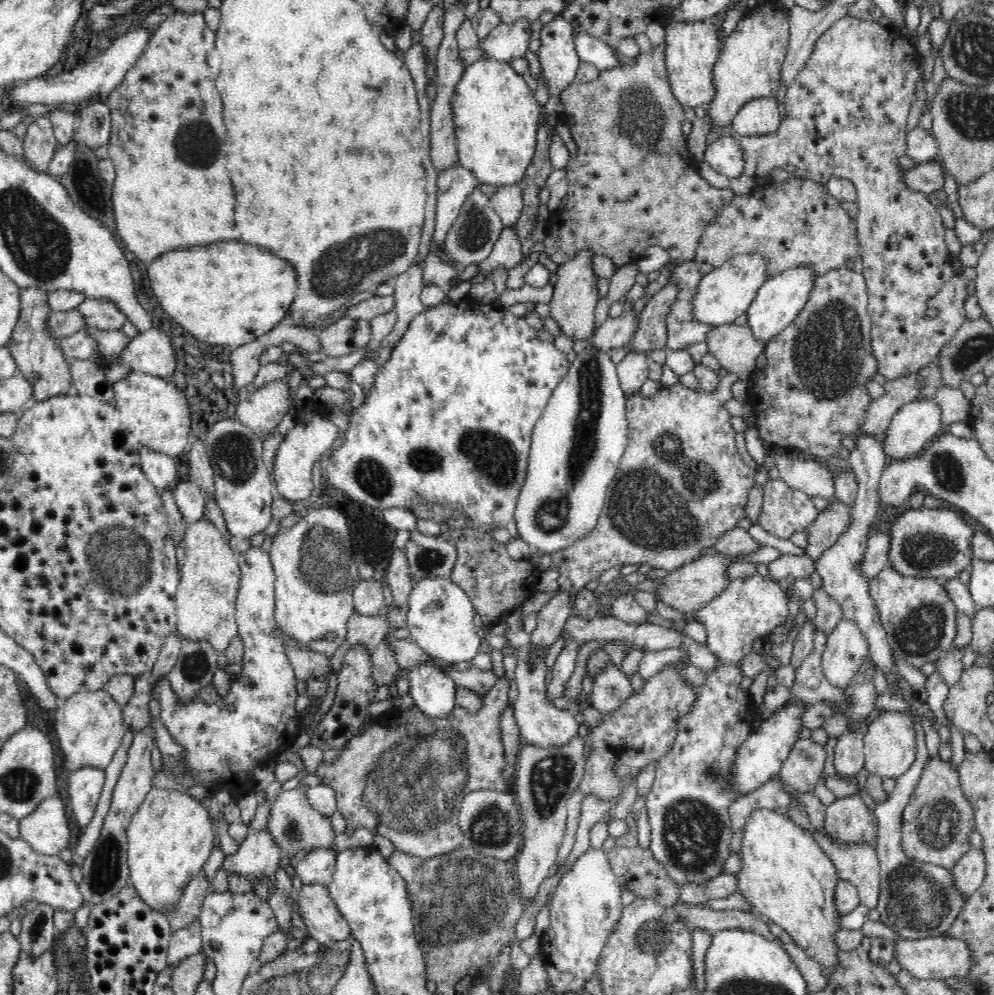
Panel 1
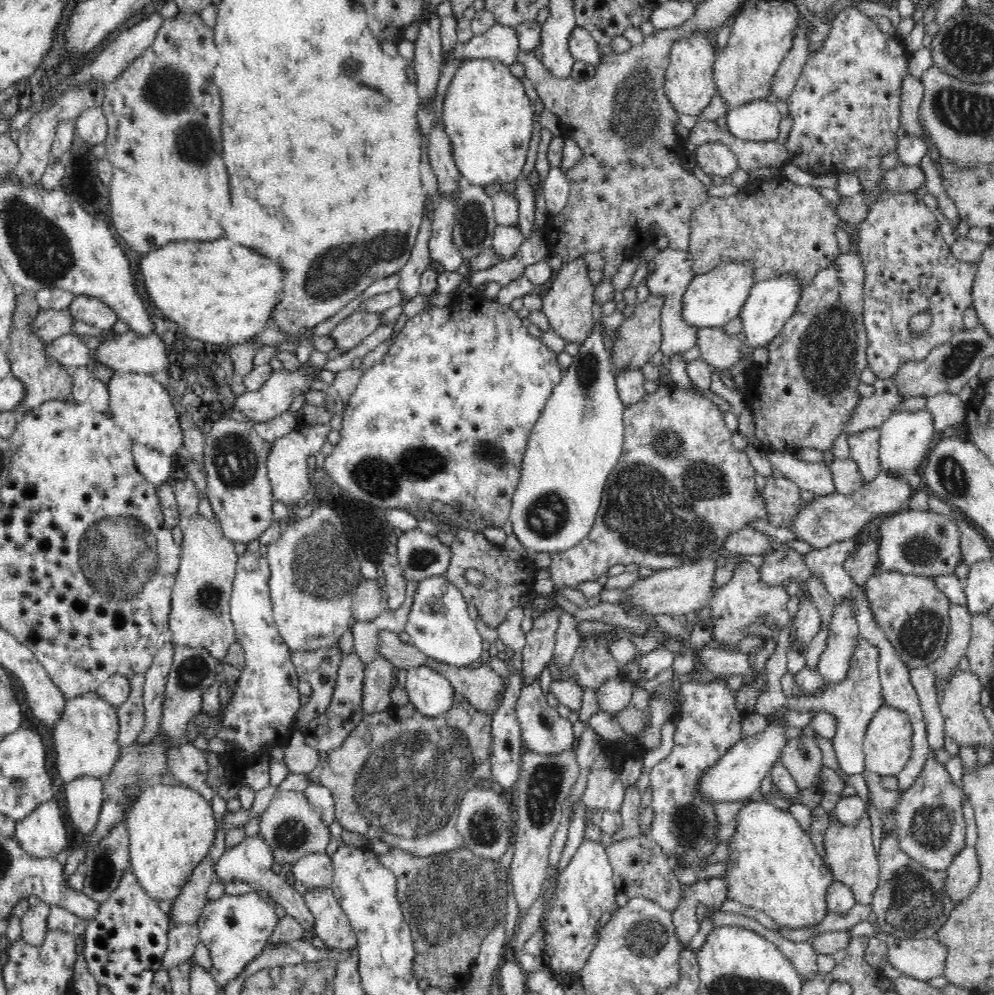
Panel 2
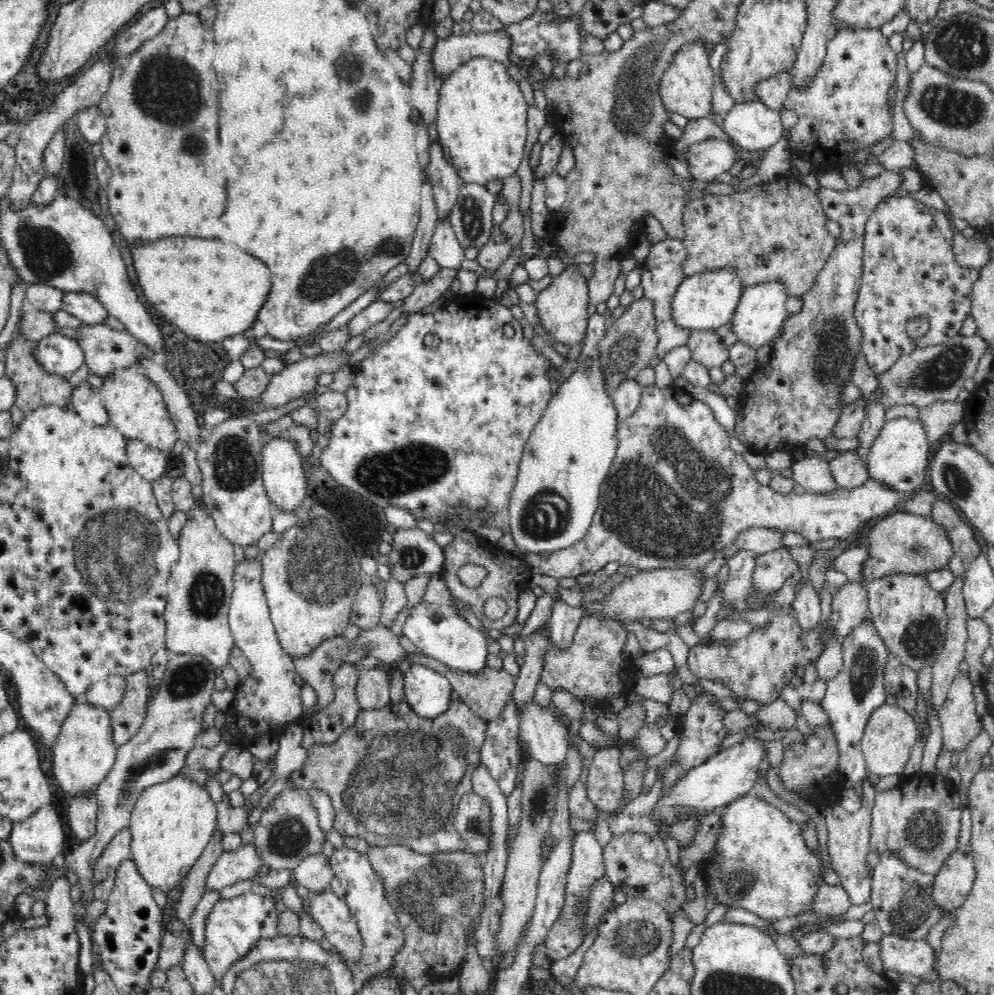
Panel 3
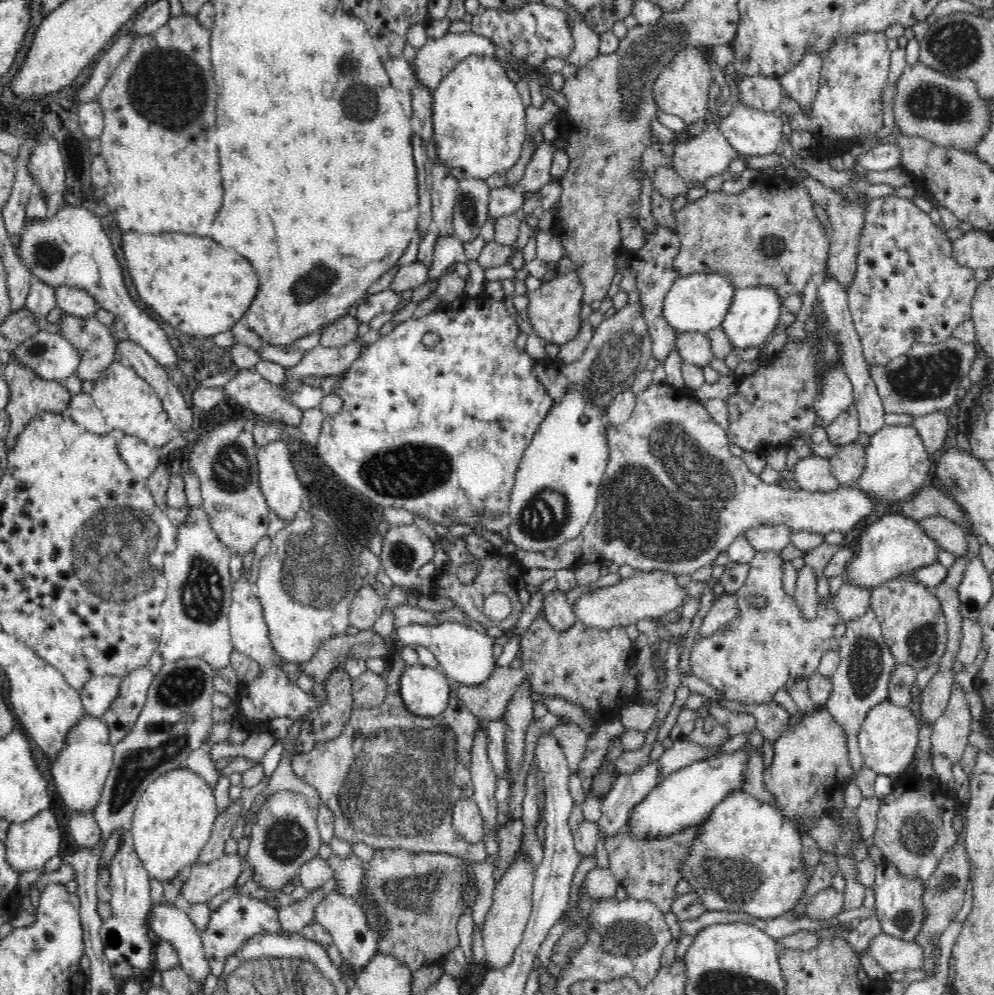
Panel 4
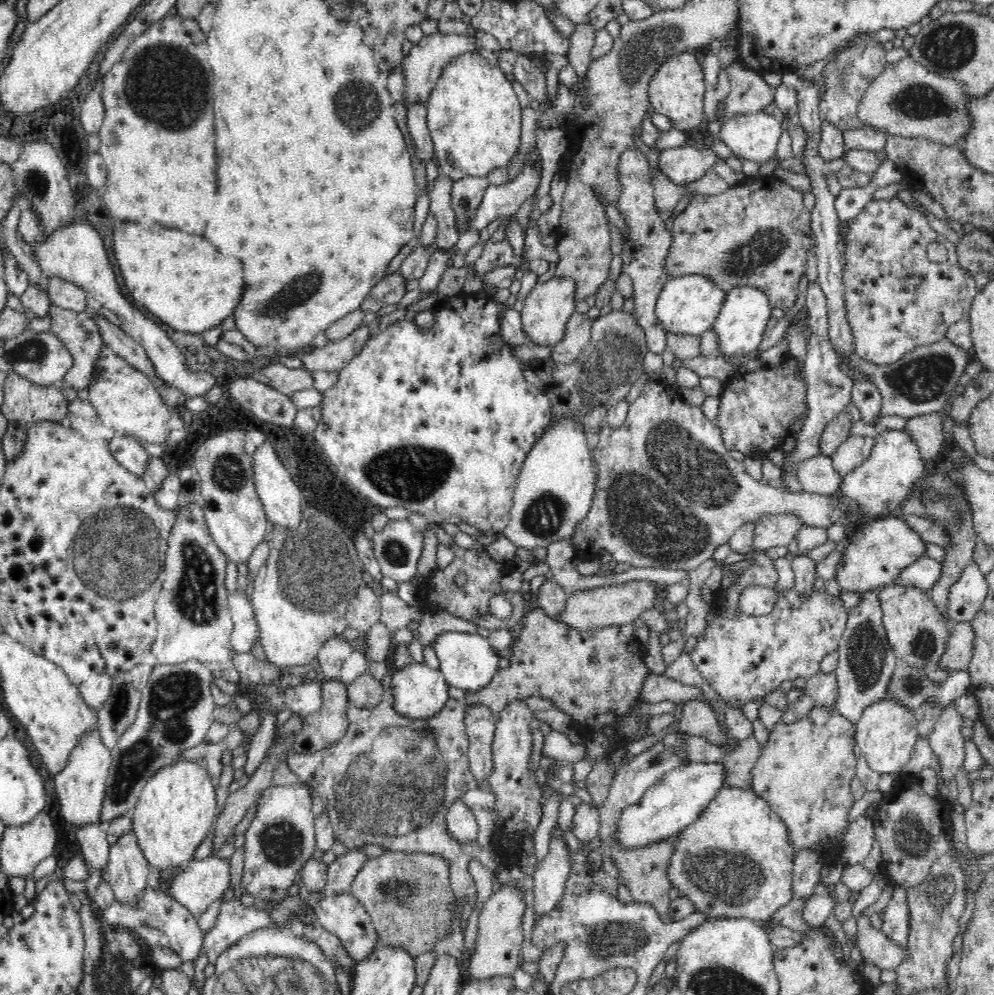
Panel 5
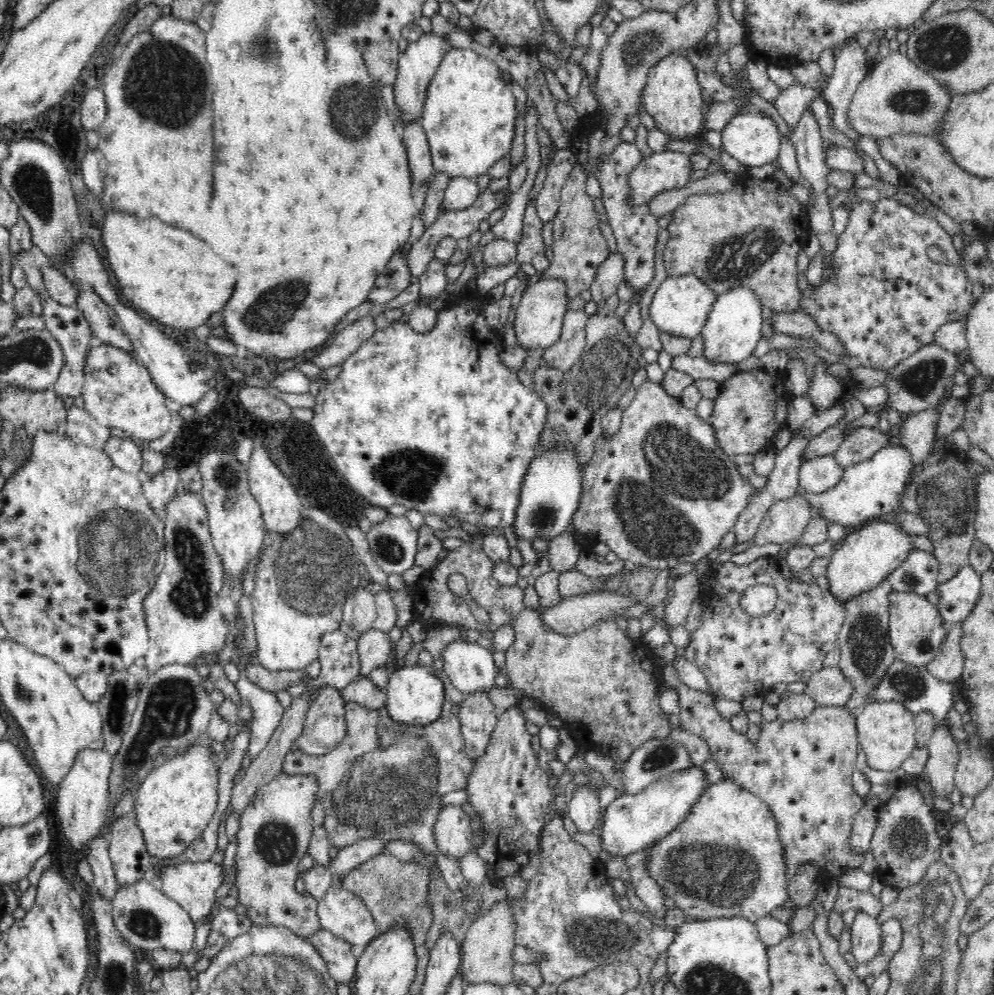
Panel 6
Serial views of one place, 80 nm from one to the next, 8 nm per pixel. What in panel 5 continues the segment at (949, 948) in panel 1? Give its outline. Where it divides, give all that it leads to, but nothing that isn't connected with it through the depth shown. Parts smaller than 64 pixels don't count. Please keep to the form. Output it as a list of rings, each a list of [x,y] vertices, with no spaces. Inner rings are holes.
[[[858,917],[855,936],[864,963],[884,970],[894,970],[907,956],[907,948],[894,944],[892,939],[870,925],[870,919]]]

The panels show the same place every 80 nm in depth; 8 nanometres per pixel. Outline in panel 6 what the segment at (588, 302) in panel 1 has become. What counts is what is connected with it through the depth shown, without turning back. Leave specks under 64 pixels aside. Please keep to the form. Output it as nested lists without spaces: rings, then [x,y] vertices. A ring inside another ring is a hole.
[[[539,280],[530,284],[523,292],[522,299],[511,316],[516,333],[516,341],[528,352],[539,353],[552,346],[561,336],[564,314],[568,310],[568,295],[566,295],[566,283],[562,280]]]

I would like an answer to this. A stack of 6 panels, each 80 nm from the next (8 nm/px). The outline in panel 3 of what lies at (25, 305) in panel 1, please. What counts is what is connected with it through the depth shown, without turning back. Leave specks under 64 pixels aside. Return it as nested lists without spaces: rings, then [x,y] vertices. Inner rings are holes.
[[[18,333],[17,335],[14,334],[5,350],[5,376],[11,380],[16,390],[14,404],[9,410],[14,426],[20,424],[26,416],[36,411],[37,408],[46,405],[65,407],[70,404],[73,388],[68,383],[68,377],[52,376],[46,370],[43,370],[42,365],[38,363],[38,359],[34,358],[34,344],[35,341],[28,340],[24,335]]]

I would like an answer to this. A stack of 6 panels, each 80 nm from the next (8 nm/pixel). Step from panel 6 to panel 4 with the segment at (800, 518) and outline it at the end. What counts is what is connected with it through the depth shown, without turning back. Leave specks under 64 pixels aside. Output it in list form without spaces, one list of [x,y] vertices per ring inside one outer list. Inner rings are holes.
[[[760,525],[749,529],[746,539],[756,552],[780,552],[791,544],[792,528],[784,525]]]

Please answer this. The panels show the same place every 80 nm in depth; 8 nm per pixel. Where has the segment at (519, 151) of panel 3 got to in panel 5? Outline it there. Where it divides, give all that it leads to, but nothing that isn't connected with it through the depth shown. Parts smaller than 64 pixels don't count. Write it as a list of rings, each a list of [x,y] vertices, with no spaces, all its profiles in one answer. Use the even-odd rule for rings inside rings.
[[[466,52],[452,60],[438,76],[426,102],[427,128],[434,145],[433,160],[442,175],[458,180],[464,177],[486,177],[494,168],[504,168],[521,146],[520,100],[506,74],[490,65],[478,52]]]

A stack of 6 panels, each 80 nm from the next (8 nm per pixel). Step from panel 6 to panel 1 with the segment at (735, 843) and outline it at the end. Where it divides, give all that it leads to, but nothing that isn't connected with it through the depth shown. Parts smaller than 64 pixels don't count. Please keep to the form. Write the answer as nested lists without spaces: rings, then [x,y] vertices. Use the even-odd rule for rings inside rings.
[[[760,808],[750,814],[742,830],[742,844],[738,844],[738,856],[742,862],[738,864],[738,888],[726,898],[713,898],[703,905],[714,910],[732,910],[756,912],[767,916],[770,921],[781,926],[810,957],[820,965],[820,969],[827,975],[839,968],[838,945],[834,941],[834,934],[838,932],[838,918],[840,915],[850,914],[861,904],[858,889],[850,881],[840,879],[832,859],[826,855],[822,847],[814,840],[806,829],[801,828],[786,810],[768,810]]]

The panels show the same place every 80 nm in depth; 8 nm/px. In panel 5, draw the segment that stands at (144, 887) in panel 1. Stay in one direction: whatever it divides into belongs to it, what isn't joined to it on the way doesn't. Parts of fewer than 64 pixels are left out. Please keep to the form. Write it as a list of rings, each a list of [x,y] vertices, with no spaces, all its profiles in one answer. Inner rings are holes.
[[[176,762],[160,768],[147,780],[133,808],[133,831],[149,865],[156,870],[184,867],[206,840],[217,814],[216,788],[196,762]]]

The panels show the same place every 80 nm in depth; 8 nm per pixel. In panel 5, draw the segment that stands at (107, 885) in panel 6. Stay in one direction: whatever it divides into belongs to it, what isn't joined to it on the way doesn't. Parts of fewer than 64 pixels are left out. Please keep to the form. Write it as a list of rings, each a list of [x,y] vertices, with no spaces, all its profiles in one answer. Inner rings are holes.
[[[100,822],[98,823],[88,823],[85,824],[84,827],[80,827],[77,828],[77,831],[75,832],[77,841],[78,841],[78,846],[80,846],[81,850],[82,850],[82,854],[87,862],[87,864],[89,864],[89,868],[91,868],[91,870],[98,870],[98,872],[104,872],[105,870],[105,875],[103,875],[103,881],[105,881],[106,879],[106,874],[107,874],[107,862],[109,859],[109,848],[110,845],[108,845],[108,840],[106,839],[106,831],[102,830],[102,828],[100,828]]]

